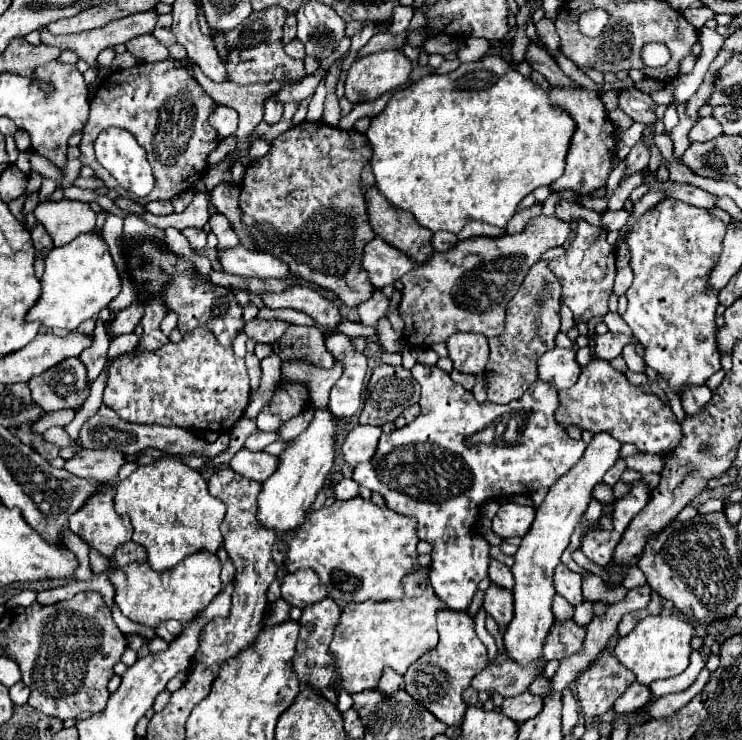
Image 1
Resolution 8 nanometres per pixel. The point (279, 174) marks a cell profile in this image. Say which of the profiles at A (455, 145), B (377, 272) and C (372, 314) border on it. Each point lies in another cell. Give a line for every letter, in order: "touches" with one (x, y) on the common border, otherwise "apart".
A: touches (370, 147)
B: touches (363, 267)
C: touches (366, 300)

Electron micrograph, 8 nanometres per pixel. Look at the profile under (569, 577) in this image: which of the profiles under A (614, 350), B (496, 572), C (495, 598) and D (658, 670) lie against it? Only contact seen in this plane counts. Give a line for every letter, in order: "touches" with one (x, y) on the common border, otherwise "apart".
A: apart
B: apart
C: apart
D: apart

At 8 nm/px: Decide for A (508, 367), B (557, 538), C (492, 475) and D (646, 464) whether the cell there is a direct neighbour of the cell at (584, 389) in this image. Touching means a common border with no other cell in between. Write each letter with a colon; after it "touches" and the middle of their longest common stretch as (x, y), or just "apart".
A: apart
B: touches (611, 434)
C: touches (556, 410)
D: touches (651, 453)

